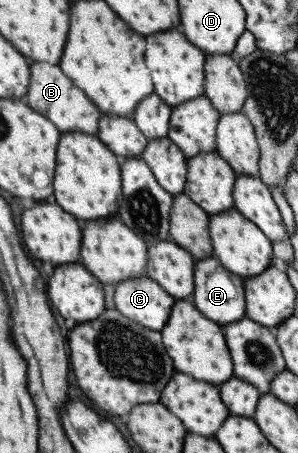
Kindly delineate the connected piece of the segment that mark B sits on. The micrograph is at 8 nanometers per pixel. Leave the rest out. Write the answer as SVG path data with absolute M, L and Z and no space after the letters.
M29 62L30 79L23 96L25 104L31 110L45 115L60 134L65 132L81 132L81 134L96 135L98 130L98 108L89 100L85 93L75 86L58 66L49 66L47 62Z

